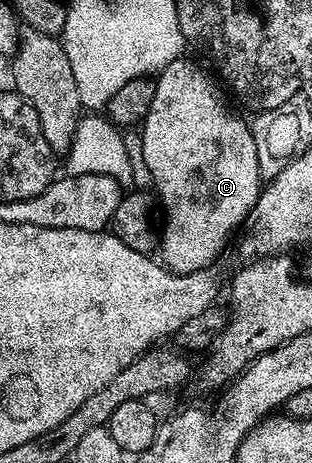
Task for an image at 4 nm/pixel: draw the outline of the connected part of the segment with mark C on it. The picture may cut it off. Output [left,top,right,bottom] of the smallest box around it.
[141,57,263,275]

